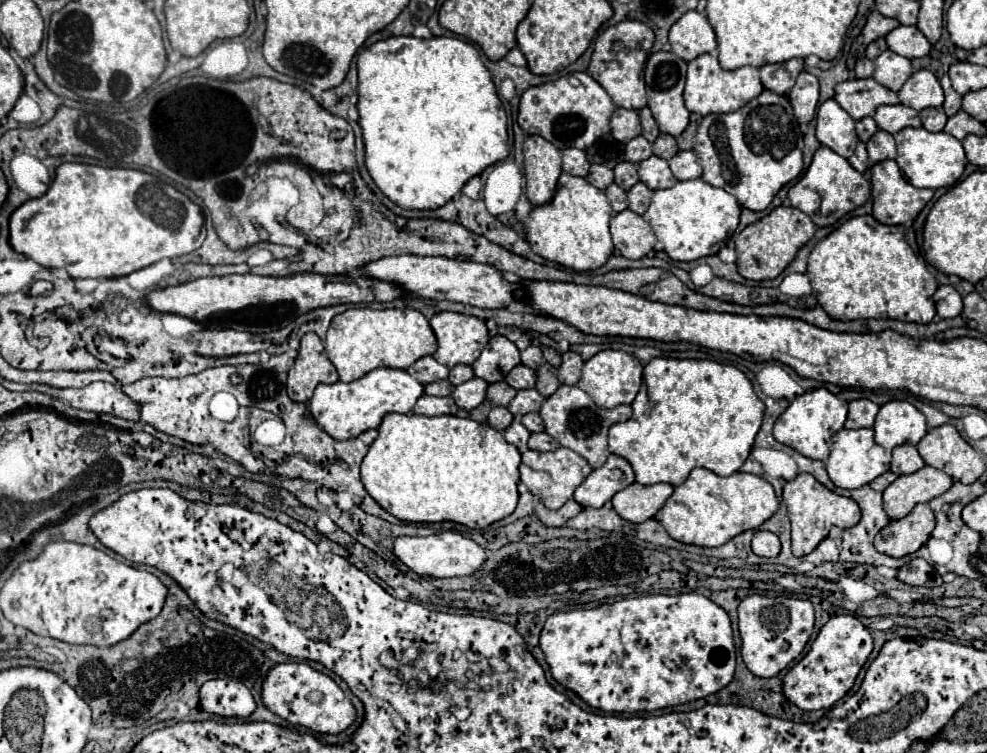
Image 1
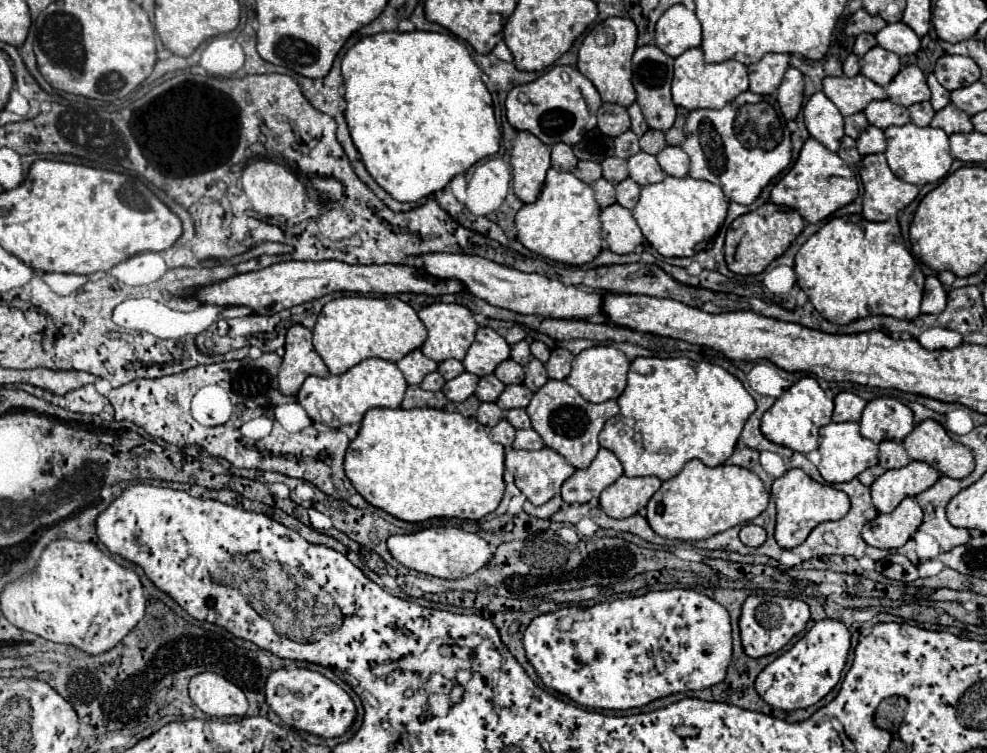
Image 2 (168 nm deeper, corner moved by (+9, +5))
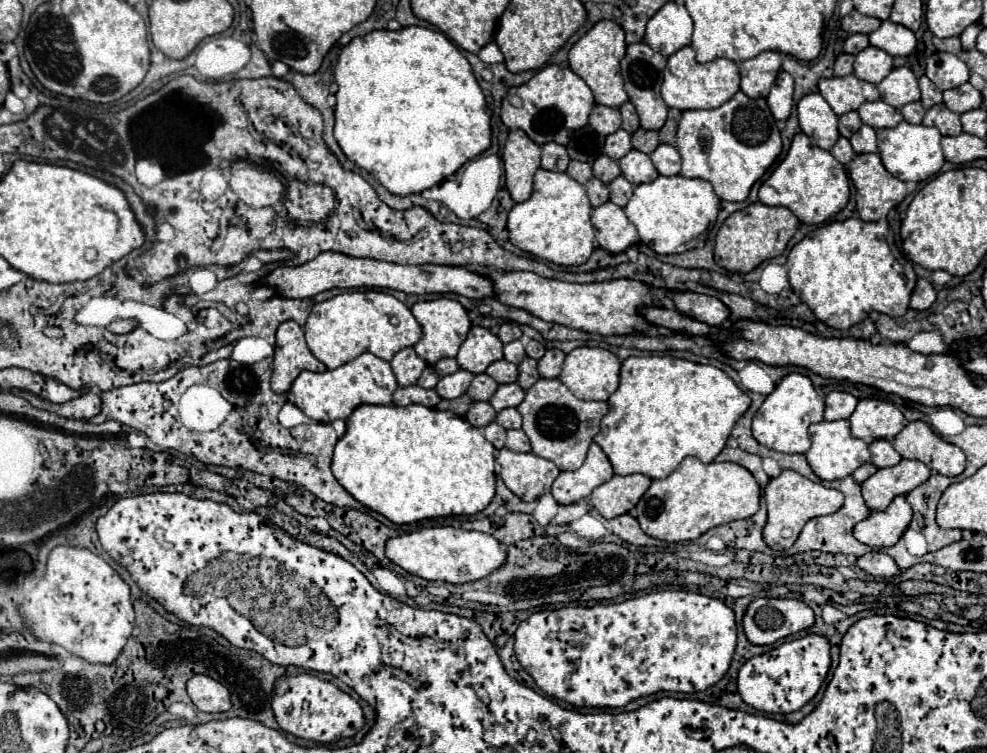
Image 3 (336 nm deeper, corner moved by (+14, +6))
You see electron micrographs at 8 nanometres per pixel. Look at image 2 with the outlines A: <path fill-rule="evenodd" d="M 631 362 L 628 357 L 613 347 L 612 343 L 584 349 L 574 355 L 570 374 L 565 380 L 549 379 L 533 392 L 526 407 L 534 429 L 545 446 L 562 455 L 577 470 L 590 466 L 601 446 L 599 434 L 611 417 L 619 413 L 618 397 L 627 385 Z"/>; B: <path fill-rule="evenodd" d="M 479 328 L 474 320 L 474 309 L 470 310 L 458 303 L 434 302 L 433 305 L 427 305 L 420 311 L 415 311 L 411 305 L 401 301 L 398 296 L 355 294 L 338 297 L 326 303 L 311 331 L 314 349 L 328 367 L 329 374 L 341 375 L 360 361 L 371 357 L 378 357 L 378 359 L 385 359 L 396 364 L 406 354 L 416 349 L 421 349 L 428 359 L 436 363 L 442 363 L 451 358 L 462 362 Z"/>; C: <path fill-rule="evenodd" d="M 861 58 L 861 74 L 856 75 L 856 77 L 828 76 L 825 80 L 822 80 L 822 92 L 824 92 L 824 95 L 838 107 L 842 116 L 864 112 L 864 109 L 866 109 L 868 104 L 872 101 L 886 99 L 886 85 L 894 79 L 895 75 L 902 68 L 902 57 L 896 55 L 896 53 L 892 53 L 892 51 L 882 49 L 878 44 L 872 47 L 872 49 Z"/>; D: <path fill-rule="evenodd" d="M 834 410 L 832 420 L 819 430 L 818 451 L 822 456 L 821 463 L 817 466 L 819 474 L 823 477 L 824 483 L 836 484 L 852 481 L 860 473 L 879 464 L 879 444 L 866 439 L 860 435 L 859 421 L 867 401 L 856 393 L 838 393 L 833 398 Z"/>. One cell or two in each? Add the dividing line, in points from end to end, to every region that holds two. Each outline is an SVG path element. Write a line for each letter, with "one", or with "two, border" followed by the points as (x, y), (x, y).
A: two, border (565, 379), (589, 402), (602, 402), (609, 399), (616, 400)
B: two, border (417, 311), (416, 314), (426, 329), (426, 338), (421, 344), (421, 348)
C: two, border (860, 74), (864, 74), (884, 88)
D: two, border (831, 422), (845, 421), (858, 422)

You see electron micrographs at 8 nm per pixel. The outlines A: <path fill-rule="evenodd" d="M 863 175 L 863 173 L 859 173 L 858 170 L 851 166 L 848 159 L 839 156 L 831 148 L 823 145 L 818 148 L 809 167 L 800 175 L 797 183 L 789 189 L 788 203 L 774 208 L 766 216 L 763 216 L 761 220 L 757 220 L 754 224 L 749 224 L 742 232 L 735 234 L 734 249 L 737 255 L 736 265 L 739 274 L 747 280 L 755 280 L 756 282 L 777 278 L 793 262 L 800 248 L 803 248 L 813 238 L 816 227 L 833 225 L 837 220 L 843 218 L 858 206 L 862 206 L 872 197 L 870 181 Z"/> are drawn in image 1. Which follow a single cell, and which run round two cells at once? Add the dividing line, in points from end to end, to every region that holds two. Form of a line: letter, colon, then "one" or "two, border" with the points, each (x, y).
A: two, border (787, 203), (803, 211), (816, 226)

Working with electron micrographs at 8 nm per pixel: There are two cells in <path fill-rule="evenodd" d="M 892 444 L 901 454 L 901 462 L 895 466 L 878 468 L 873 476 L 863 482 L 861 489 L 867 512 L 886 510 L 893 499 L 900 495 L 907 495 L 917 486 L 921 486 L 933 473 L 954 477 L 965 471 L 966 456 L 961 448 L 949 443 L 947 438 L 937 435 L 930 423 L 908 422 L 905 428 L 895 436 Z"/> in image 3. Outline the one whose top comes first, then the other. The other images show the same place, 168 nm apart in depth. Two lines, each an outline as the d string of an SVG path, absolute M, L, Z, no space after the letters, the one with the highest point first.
M908 422L892 444L902 459L919 460L933 473L954 477L965 471L966 456L961 448L937 435L930 423Z
M908 458L901 459L895 466L878 468L861 486L867 512L886 510L893 499L907 495L927 482L932 474L933 471L923 462Z

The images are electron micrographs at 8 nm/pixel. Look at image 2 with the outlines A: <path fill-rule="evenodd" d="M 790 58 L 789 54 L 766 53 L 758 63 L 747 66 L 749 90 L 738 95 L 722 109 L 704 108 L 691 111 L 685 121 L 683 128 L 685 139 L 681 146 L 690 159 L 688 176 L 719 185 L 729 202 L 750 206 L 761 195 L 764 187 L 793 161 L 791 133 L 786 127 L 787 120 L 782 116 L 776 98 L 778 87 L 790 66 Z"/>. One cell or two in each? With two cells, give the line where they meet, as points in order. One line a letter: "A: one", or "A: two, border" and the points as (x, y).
A: two, border (748, 90), (758, 94), (775, 95)

